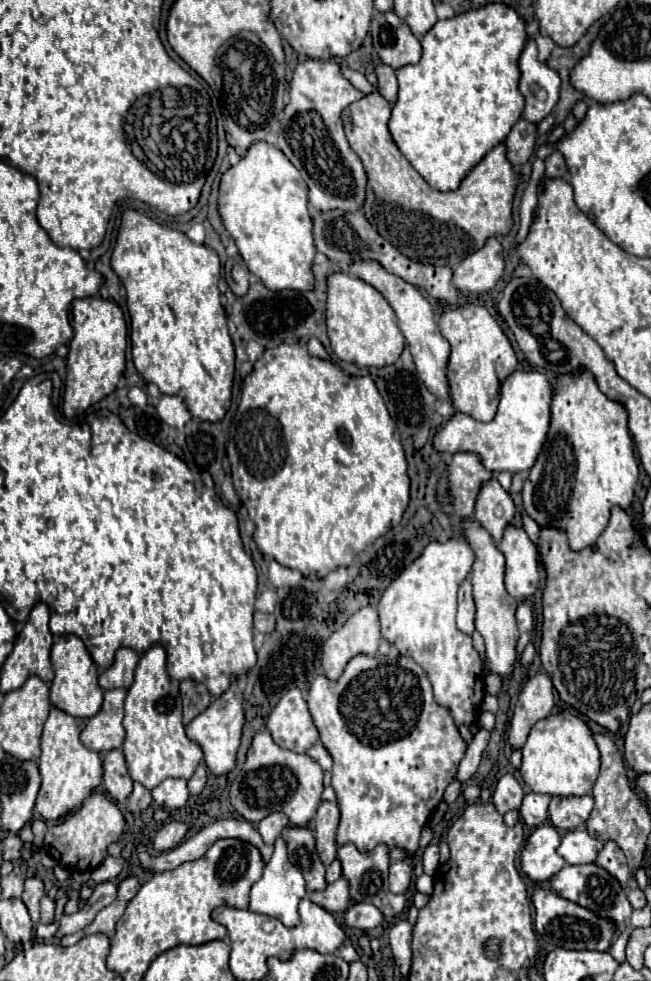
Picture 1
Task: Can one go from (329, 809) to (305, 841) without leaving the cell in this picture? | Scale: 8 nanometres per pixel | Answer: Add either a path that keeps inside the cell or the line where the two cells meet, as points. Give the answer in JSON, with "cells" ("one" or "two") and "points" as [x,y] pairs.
{"cells":"two","points":[[312,828],[316,840],[317,854],[319,855],[321,862],[326,867]]}

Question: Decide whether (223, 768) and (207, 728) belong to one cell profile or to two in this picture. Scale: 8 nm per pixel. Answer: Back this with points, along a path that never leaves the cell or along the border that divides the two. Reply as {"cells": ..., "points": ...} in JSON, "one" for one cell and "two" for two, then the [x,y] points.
{"cells":"one","points":[[223,743]]}

